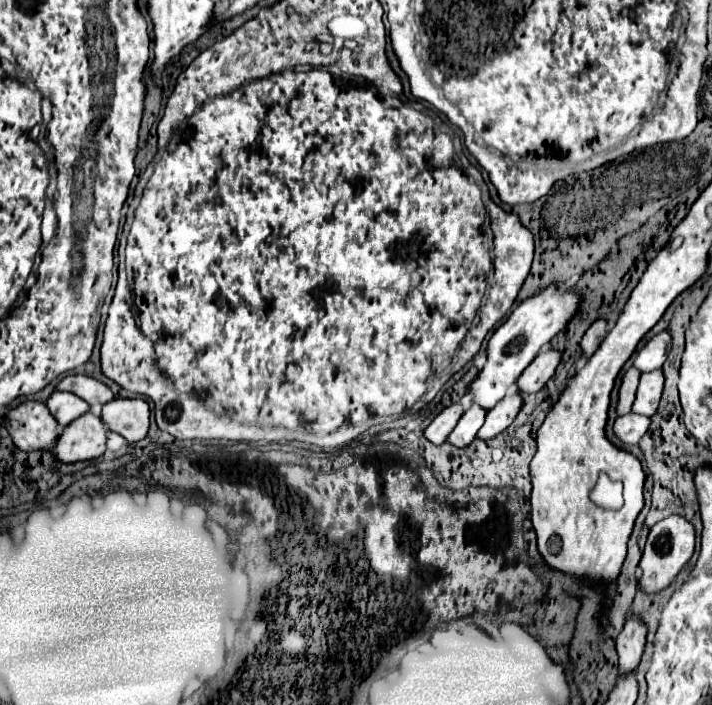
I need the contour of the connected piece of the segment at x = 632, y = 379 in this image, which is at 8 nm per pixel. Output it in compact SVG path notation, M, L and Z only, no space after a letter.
M631 367L625 375L623 375L623 383L619 389L619 405L617 405L617 415L627 415L631 411L631 405L635 401L635 393L637 393L637 385L639 385L639 377L641 371Z

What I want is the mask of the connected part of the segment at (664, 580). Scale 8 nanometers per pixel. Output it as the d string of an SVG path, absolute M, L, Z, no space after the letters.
M669 515L665 519L661 519L651 531L649 531L649 537L647 537L647 543L645 543L645 551L643 551L643 557L641 557L641 579L639 579L639 585L643 591L661 591L665 589L675 577L677 573L685 567L685 563L691 559L695 551L695 527L691 525L691 521L687 521L685 517L679 517L679 515Z

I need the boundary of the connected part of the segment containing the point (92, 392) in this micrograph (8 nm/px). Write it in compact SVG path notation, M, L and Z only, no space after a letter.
M67 375L59 381L59 385L55 387L55 391L69 391L75 393L77 397L81 397L83 401L87 401L89 405L93 403L107 403L113 399L113 393L107 385L103 385L101 381L87 377L87 375Z

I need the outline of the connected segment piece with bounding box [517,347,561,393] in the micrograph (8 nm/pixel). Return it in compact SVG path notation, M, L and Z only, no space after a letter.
M543 347L541 353L535 357L535 361L519 377L519 381L517 381L519 391L531 393L531 391L543 389L545 383L555 375L559 363L561 363L561 351L551 349L551 347Z

